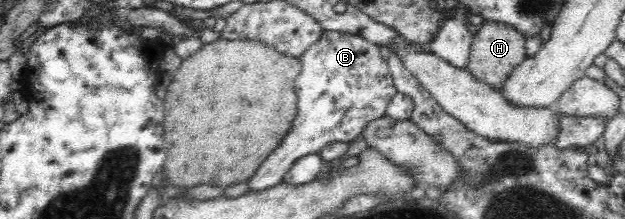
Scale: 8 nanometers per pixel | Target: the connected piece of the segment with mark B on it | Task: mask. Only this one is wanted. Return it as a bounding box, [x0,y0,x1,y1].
[249,31,397,191]

